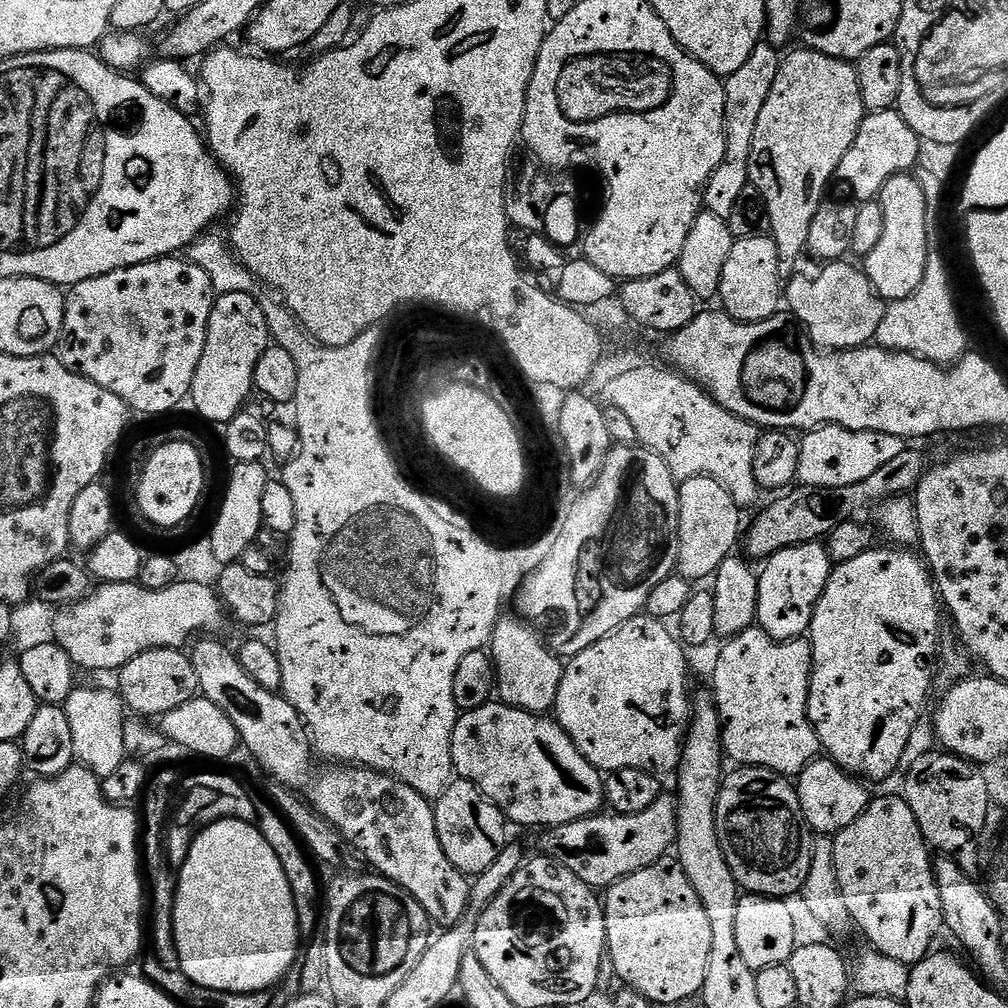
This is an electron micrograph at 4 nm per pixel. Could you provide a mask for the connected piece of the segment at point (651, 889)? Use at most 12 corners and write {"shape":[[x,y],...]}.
{"shape":[[672,858],[603,897],[610,968],[653,1005],[699,997],[710,922]]}

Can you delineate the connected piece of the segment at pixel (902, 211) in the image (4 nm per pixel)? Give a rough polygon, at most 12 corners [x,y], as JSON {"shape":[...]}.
{"shape":[[912,174],[878,199],[886,223],[862,269],[885,302],[922,286],[928,207]]}

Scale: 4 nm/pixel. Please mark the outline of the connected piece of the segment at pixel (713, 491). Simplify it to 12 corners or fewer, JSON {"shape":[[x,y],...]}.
{"shape":[[709,476],[680,484],[676,572],[715,577],[742,510]]}

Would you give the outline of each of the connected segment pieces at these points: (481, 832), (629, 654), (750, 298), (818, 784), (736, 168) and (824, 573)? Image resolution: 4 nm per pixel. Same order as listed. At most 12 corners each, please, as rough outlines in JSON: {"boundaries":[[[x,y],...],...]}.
{"boundaries":[[[468,780],[434,807],[438,842],[469,878],[510,843],[504,812]],[[641,614],[564,664],[554,719],[601,773],[671,773],[686,648]],[[771,235],[733,243],[718,293],[742,324],[782,308]],[[827,758],[794,787],[813,833],[835,837],[870,803],[869,785]],[[762,42],[724,80],[726,154],[703,211],[728,220],[750,187],[758,114],[781,53]],[[819,541],[786,547],[759,571],[757,625],[803,637],[832,569]]]}

